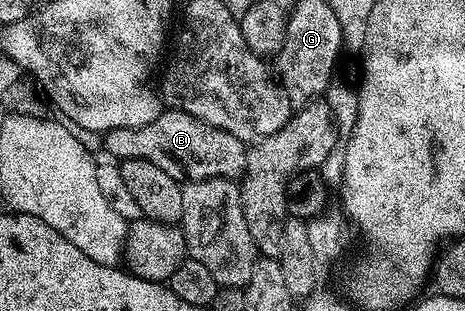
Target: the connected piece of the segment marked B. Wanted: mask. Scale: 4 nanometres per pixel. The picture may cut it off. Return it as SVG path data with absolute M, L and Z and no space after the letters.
M177 108L163 109L161 116L152 120L152 124L148 124L142 130L132 128L107 130L104 138L111 159L155 162L164 172L175 176L181 175L182 166L186 166L185 177L190 180L200 178L234 180L246 169L247 143Z

